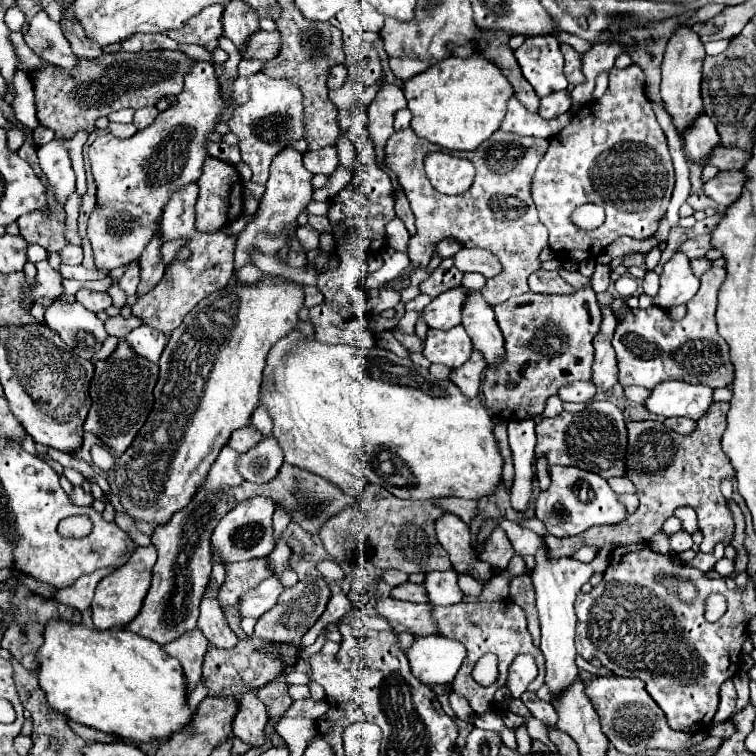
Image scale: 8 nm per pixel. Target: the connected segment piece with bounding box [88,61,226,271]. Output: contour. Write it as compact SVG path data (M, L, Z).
M196 61L194 67L184 75L184 89L176 97L176 105L168 107L166 111L158 113L154 123L142 131L138 131L130 139L116 139L114 135L100 135L90 145L90 161L92 161L92 175L98 187L98 205L88 221L88 239L92 243L94 265L98 269L112 271L116 267L128 265L130 261L138 259L146 243L152 239L158 227L158 219L162 215L164 205L168 203L170 195L192 181L198 181L202 175L202 163L206 159L206 143L208 133L214 131L216 117L224 109L224 101L218 89L218 79L214 75L214 67L208 61Z

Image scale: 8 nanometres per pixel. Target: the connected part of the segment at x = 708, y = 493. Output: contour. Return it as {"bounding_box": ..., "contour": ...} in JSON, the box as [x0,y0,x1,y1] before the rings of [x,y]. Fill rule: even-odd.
{"bounding_box":[546,403,736,557],"contour":[[[714,403],[714,407],[698,421],[698,427],[692,435],[666,433],[666,429],[658,429],[656,421],[630,421],[628,423],[628,453],[626,465],[630,467],[630,475],[626,475],[638,489],[640,507],[636,513],[628,515],[622,523],[614,527],[592,527],[580,537],[564,537],[558,539],[554,535],[546,535],[546,547],[554,557],[562,557],[564,549],[590,545],[594,549],[610,547],[616,549],[628,543],[648,543],[654,533],[660,531],[664,521],[674,513],[676,507],[688,505],[698,515],[698,531],[704,535],[702,553],[712,553],[716,543],[732,537],[734,519],[730,509],[726,507],[726,499],[720,493],[720,483],[724,479],[732,479],[736,475],[730,459],[722,451],[722,433],[726,431],[726,413],[730,403]],[[662,431],[662,433],[656,433]]]}

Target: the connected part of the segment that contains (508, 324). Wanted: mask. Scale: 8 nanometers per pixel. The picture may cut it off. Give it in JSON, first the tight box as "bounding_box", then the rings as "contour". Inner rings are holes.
{"bounding_box":[482,289,602,421],"contour":[[[576,289],[574,295],[522,295],[494,307],[496,323],[504,337],[504,363],[494,369],[486,369],[486,381],[482,385],[486,407],[504,421],[532,419],[544,411],[544,403],[550,395],[556,395],[564,383],[590,381],[594,361],[594,337],[602,323],[602,311],[596,303],[592,289]],[[540,329],[552,329],[562,341],[564,349],[550,357],[542,353],[542,347],[534,345],[534,335]]]}

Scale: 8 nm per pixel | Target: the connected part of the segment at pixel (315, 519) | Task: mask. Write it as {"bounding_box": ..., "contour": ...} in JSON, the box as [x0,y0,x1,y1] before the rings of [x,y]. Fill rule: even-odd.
{"bounding_box":[228,463,356,533],"contour":[[[284,463],[278,471],[278,475],[264,483],[264,485],[256,485],[256,483],[242,483],[238,487],[232,487],[228,491],[230,497],[236,499],[236,503],[240,503],[240,499],[246,499],[246,497],[254,497],[254,495],[266,495],[270,497],[272,501],[280,503],[282,507],[286,507],[292,515],[292,519],[296,523],[300,523],[302,529],[310,531],[310,533],[318,533],[318,529],[322,527],[322,523],[326,519],[330,519],[332,515],[336,515],[338,511],[342,511],[342,507],[346,505],[354,505],[356,499],[350,499],[350,495],[342,495],[342,491],[338,491],[338,487],[334,487],[332,483],[324,481],[322,477],[310,473],[310,471],[304,471],[304,469],[298,469],[294,465],[288,465]]]}

